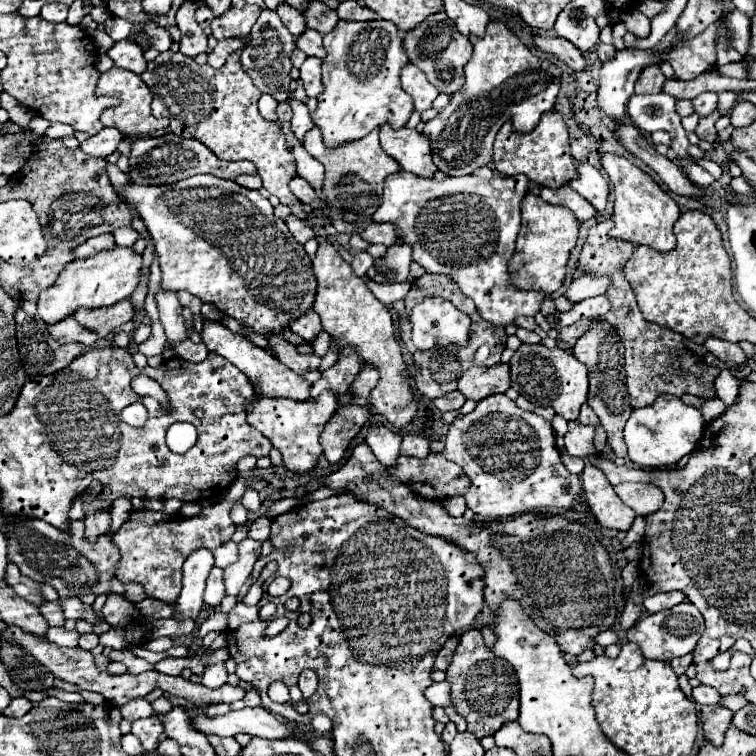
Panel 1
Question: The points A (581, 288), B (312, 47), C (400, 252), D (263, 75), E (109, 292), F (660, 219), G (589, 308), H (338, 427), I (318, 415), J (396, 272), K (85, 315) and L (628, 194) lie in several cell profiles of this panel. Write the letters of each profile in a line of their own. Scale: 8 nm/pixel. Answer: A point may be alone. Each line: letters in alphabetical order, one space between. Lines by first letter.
A
B
C J
D
E
F L
G
H
I
K

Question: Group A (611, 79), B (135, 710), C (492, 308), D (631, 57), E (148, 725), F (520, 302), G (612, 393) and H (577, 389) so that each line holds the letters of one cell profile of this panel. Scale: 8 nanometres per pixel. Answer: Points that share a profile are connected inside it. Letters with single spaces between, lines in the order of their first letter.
A D
B
C F
E
G
H

